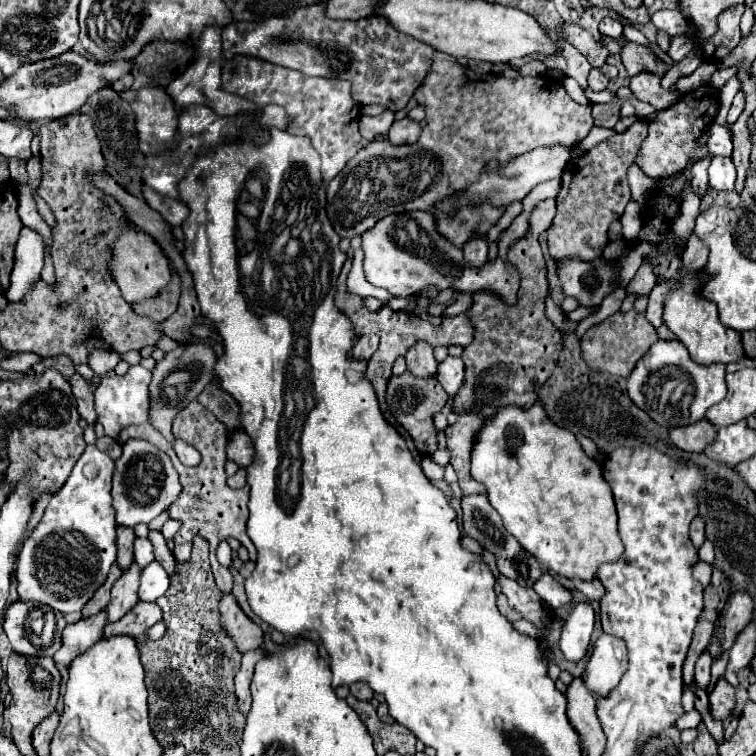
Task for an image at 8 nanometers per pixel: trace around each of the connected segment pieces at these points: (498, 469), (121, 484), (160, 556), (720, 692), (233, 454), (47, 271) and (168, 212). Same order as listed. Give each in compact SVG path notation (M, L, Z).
M535 402L531 408L501 408L475 434L475 448L471 450L471 476L485 484L491 506L499 512L503 526L513 534L521 546L531 552L543 566L555 570L565 578L595 578L595 570L603 562L615 562L623 544L617 534L617 512L613 492L603 480L601 464L591 460L573 432L559 428L547 420L543 404Z
M127 440L123 444L123 454L119 460L115 460L115 476L111 484L115 520L119 526L129 528L139 522L149 524L155 516L165 512L181 492L181 482L169 456L145 440Z
M153 530L153 532L149 532L147 534L147 538L151 540L151 544L153 544L153 552L155 552L155 562L159 562L169 574L173 574L175 572L175 558L173 558L173 552L167 548L167 544L165 544L165 538L161 536L161 532L159 530Z
M719 678L717 686L709 694L709 708L713 718L723 720L726 718L736 705L736 689L727 684L723 678Z
M239 430L231 432L225 454L227 454L227 460L235 462L239 468L247 468L251 464L251 460L253 460L253 454L255 454L253 444L251 444L251 438L247 438Z
M49 248L45 250L45 268L41 272L41 278L49 285L53 285L56 282L53 260L51 260L51 250Z
M141 186L141 190L143 190L145 202L147 202L155 212L159 212L171 226L181 226L181 222L187 218L189 210L187 210L187 206L185 206L183 202L179 202L179 200L175 200L175 198L161 196L161 194L157 194L155 190L151 190L151 188L147 188L147 186Z

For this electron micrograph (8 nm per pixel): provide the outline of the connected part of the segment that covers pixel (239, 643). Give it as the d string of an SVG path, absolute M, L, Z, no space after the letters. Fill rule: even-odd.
M225 594L223 600L219 602L219 612L221 612L221 626L223 630L235 640L235 646L239 648L241 654L261 648L263 646L263 632L257 624L253 624L243 610L239 608L237 600L233 594Z

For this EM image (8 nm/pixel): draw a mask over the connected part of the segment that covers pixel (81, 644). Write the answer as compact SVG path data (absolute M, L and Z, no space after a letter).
M95 614L91 618L83 618L75 624L65 626L63 630L63 646L55 652L53 660L57 664L69 666L77 656L89 650L103 636L103 626L107 624L107 614Z

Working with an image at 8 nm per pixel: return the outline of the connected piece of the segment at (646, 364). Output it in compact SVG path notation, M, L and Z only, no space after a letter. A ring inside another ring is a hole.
M657 340L627 378L627 394L657 424L665 428L687 426L703 420L707 408L725 398L725 364L695 364L679 340ZM667 408L671 408L671 414L655 414L655 410Z

